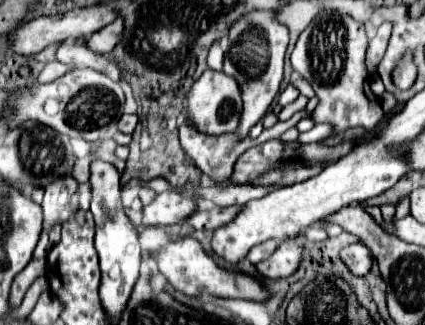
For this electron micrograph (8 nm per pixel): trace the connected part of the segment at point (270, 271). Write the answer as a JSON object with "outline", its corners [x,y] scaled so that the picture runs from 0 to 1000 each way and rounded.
{"outline":[[[715,729],[687,735],[682,748],[659,748],[659,760],[635,797],[602,815],[602,834],[626,858],[678,852],[701,828],[711,778],[715,778]]]}

